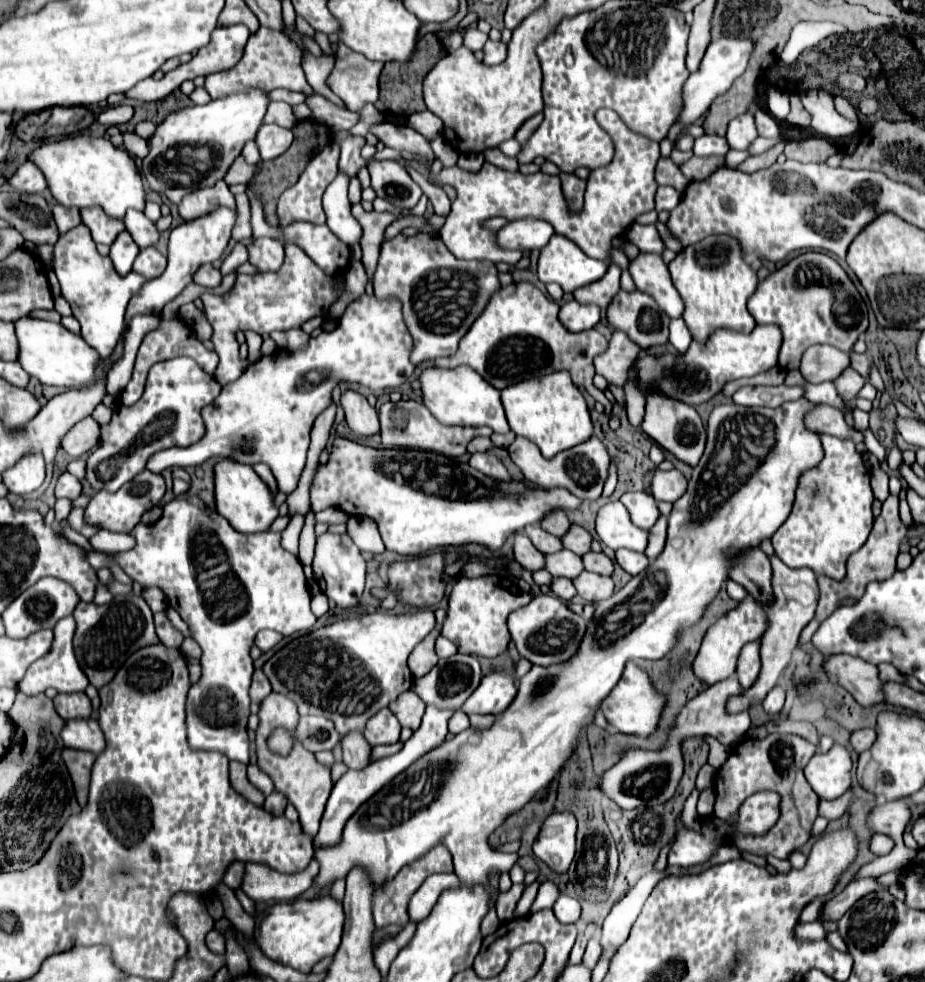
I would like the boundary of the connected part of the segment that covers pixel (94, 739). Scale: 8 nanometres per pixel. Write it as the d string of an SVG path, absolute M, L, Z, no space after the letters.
M94 718L88 720L68 720L62 730L62 740L68 748L86 750L94 754L102 754L106 748L104 734Z

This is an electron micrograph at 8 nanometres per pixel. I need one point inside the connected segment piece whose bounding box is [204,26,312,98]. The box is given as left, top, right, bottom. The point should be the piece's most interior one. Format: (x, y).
(270, 61)

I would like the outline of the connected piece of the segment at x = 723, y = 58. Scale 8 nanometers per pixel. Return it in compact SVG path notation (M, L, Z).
M722 36L718 40L712 40L704 54L700 68L696 72L692 72L684 84L684 90L682 90L684 92L684 110L680 114L680 120L686 124L692 124L702 114L706 114L710 104L718 96L726 94L730 90L730 86L734 84L734 80L746 72L754 48L756 48L756 42L750 38L742 38L742 36Z

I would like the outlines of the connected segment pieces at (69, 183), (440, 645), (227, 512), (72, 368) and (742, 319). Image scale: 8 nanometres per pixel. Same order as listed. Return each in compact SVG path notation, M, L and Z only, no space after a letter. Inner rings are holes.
M76 136L44 144L32 152L30 160L44 172L52 196L62 206L100 206L108 216L118 220L124 220L128 208L142 212L146 206L146 190L132 156L124 148L112 146L106 138Z
M440 636L440 638L436 640L436 654L438 654L438 658L450 658L450 656L454 656L456 652L458 652L456 644L450 642L450 640L446 640L444 636Z
M232 460L218 462L216 468L216 510L222 514L230 526L242 534L268 532L272 522L278 518L278 508L274 504L274 492L262 482L262 478L248 464L238 464Z
M20 318L14 324L20 342L18 362L30 376L38 378L46 386L62 386L66 390L82 388L96 380L100 354L90 344L86 344L80 334L72 334L62 324L34 320L34 318Z
M710 236L690 244L668 264L668 270L676 290L682 294L686 304L682 318L696 340L706 340L706 336L710 336L710 332L716 328L730 328L742 334L750 334L754 330L756 322L746 310L746 302L758 286L758 276L744 262L742 248L736 238Z

